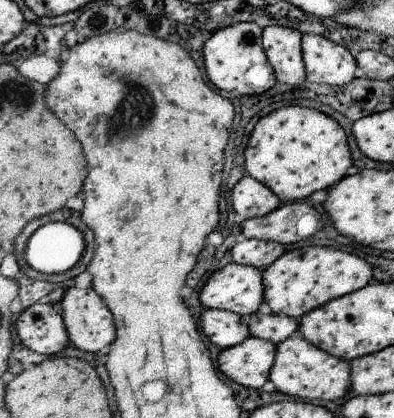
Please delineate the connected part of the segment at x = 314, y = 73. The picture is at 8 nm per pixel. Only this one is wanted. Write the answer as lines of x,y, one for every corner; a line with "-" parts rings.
306,34
302,40
302,50
309,82
343,86
355,79
357,58
342,45
325,36

